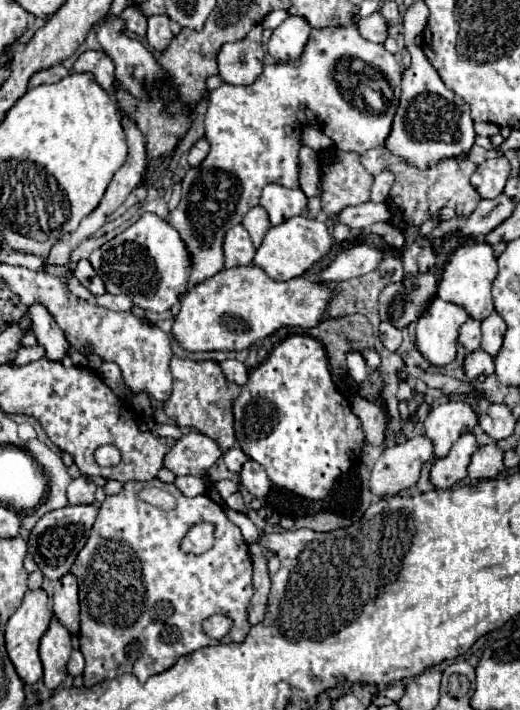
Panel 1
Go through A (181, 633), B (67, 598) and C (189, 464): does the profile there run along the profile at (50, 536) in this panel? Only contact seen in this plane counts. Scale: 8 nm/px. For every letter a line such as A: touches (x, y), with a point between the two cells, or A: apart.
A: touches (87, 539)
B: touches (62, 576)
C: apart

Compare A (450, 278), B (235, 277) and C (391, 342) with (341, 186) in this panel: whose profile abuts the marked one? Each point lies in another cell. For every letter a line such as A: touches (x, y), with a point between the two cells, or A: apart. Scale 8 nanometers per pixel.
A: apart
B: apart
C: apart

